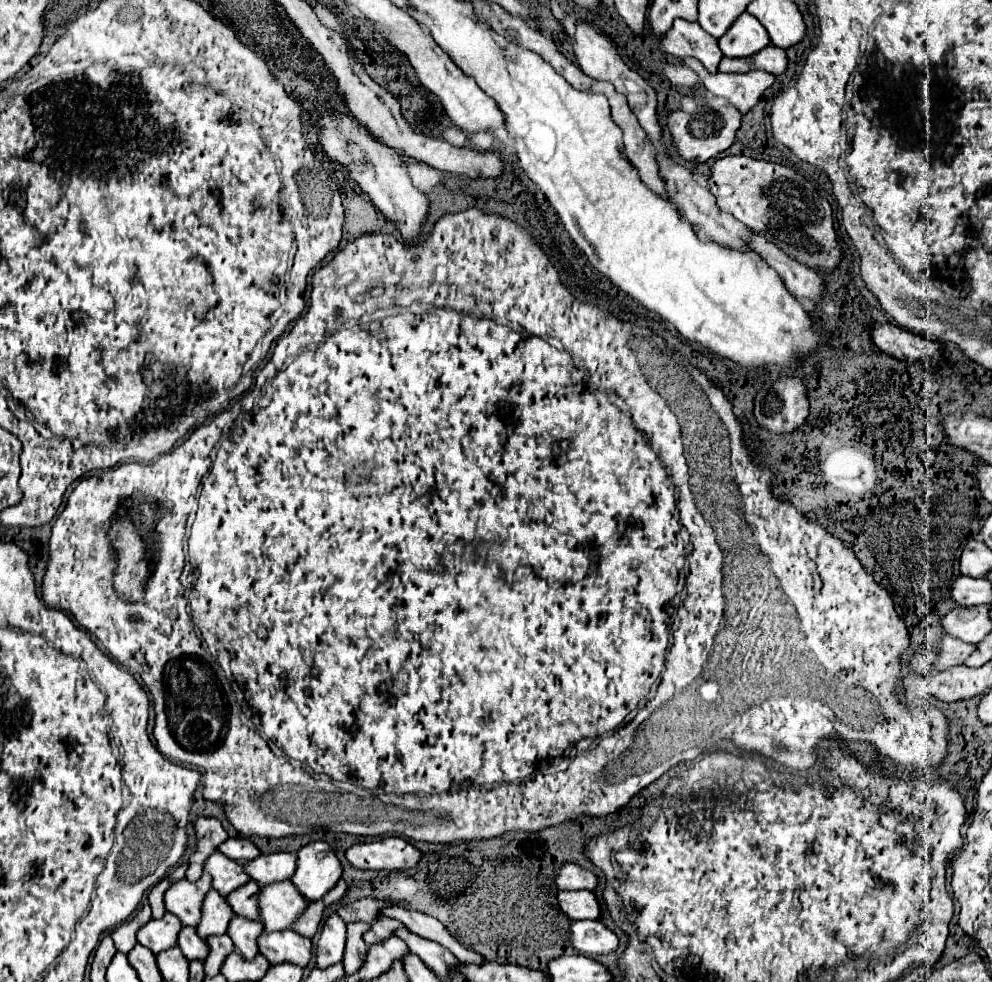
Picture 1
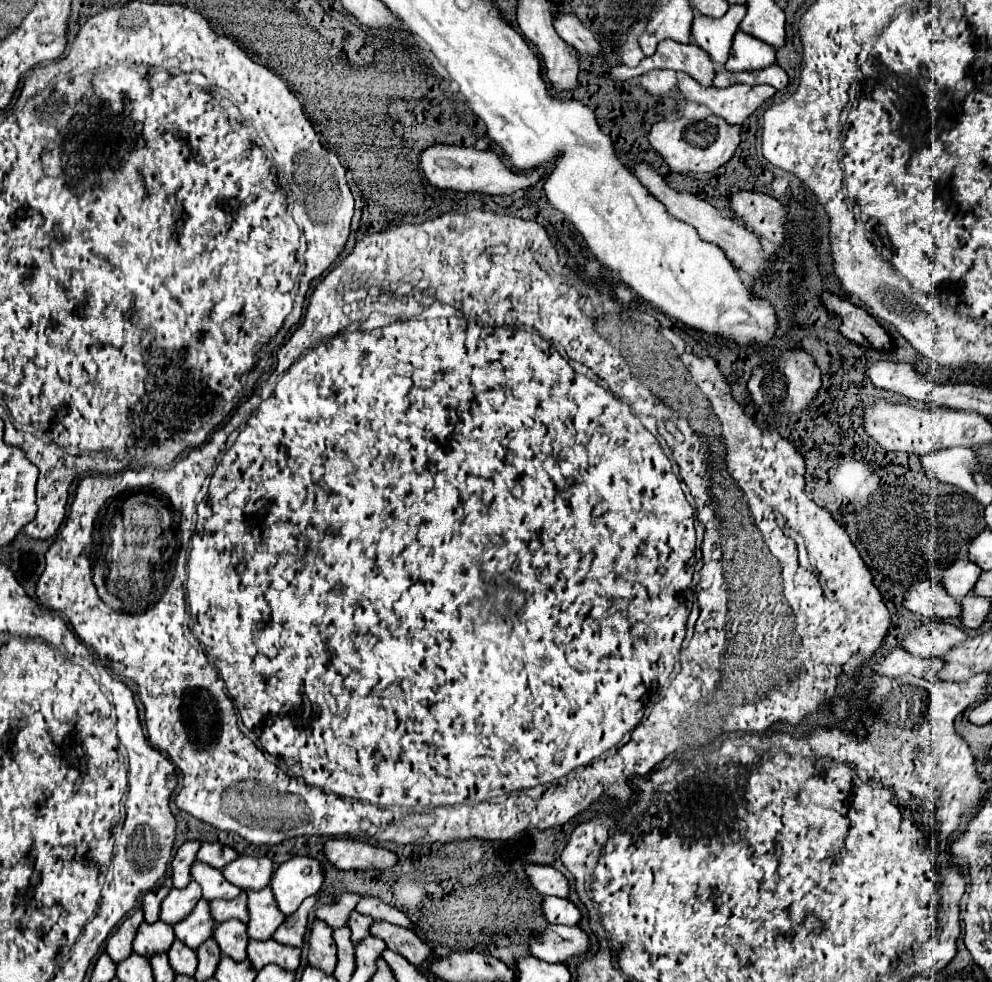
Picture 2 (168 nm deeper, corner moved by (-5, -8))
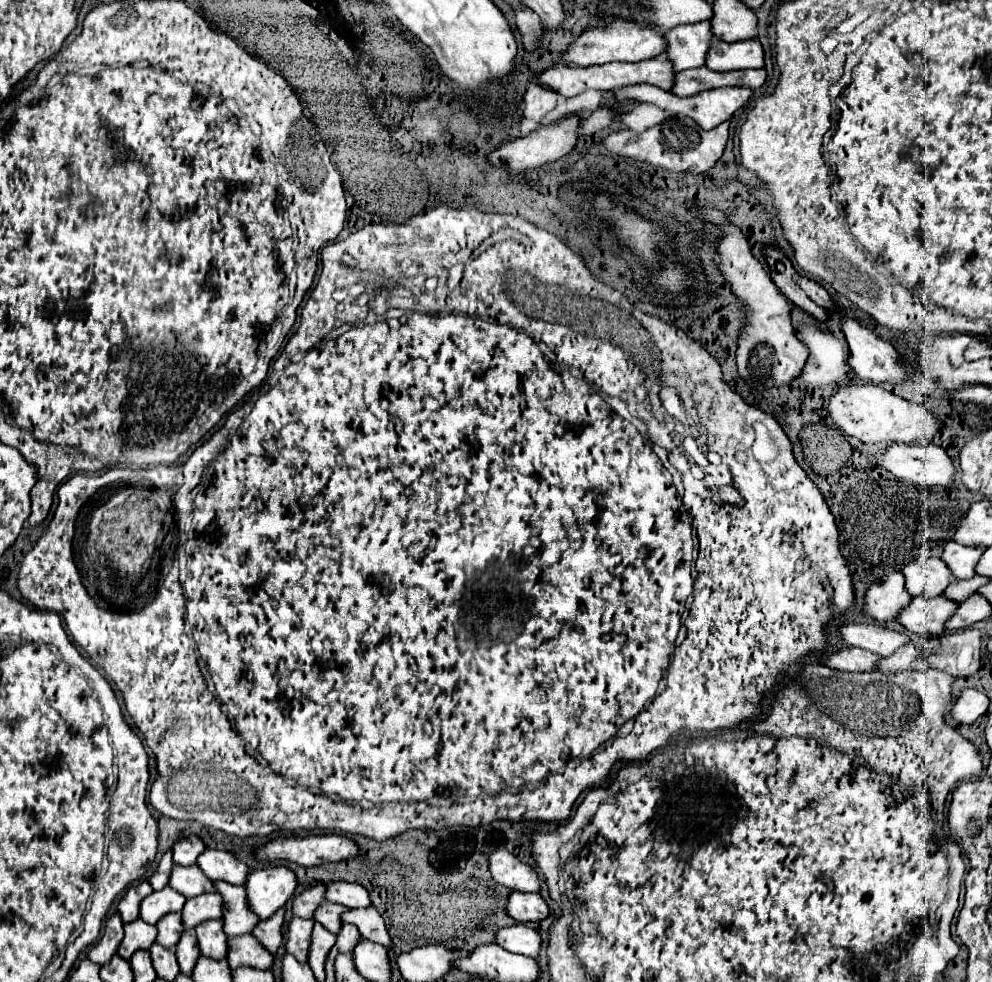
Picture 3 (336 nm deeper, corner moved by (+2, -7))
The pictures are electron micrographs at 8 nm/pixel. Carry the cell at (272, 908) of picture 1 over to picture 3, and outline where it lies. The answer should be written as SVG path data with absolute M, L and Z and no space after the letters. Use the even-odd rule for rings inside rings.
M213 881L217 893L221 893L223 897L223 931L229 937L237 937L237 935L247 935L253 931L255 923L259 923L259 917L253 913L247 905L247 897L245 897L245 889L225 883L225 881Z

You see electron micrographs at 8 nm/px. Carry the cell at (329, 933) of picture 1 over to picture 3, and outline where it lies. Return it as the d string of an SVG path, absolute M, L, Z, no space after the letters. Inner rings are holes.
M291 917L289 925L287 925L287 941L285 941L285 949L287 953L295 955L295 959L299 963L307 963L307 953L309 953L309 945L311 945L311 927L313 927L313 919L301 919L301 917Z

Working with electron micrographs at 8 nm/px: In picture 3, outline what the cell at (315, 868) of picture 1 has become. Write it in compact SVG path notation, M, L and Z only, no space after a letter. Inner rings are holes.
M287 867L255 869L247 875L245 883L249 909L259 915L259 919L267 919L291 899L295 887L295 873L291 869L287 871Z

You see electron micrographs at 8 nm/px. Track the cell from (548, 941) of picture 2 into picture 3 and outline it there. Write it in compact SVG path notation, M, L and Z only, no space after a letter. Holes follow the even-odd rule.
M517 923L517 925L511 925L511 927L497 929L495 943L501 945L503 949L511 951L511 953L519 953L519 955L537 959L541 937L535 929L529 929L521 923Z

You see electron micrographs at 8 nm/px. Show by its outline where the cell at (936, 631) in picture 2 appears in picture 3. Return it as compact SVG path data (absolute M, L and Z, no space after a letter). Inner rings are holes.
M843 623L837 627L837 631L839 631L839 637L843 639L845 645L861 647L861 649L867 649L867 651L877 653L881 657L891 655L903 643L909 641L909 635L891 631L891 629L883 629L877 623L869 623L869 625Z

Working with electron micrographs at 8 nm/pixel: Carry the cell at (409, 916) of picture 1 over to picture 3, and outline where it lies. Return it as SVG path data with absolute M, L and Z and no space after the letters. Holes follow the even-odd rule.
M335 881L335 883L327 883L327 891L325 891L325 899L331 903L339 903L343 907L369 907L369 895L365 891L365 887L361 887L359 883L347 883L347 881Z

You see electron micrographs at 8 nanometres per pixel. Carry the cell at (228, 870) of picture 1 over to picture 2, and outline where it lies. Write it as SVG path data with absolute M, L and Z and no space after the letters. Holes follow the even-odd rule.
M196 862L192 866L192 878L202 886L202 896L210 902L210 900L230 900L234 896L238 896L242 890L234 884L230 884L224 876L222 870L218 868L210 868L210 864L202 864Z

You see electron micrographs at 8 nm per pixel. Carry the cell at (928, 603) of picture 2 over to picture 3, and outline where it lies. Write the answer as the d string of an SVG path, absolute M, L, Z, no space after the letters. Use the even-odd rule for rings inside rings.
M899 571L887 573L879 583L871 585L865 593L863 615L875 621L893 621L895 615L909 605L911 595L905 591L905 579Z

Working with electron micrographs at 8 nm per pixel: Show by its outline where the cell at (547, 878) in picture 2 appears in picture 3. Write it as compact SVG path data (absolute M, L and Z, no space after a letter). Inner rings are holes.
M497 849L489 859L489 871L491 877L515 891L539 891L539 879L537 873L531 865L519 861L513 853L509 853L507 849Z

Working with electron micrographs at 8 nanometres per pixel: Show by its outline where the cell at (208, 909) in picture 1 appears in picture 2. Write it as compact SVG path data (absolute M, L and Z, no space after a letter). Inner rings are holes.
M200 900L188 918L174 924L174 934L178 940L182 940L186 946L194 950L198 948L198 944L202 944L202 940L212 938L214 928L216 924L214 918L210 916L208 900Z

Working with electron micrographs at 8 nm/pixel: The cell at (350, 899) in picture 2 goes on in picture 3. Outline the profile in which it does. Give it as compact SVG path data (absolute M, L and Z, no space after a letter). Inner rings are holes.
M315 885L315 887L309 887L307 891L295 895L291 909L293 909L295 915L299 915L303 919L311 919L313 911L323 901L325 901L325 885Z

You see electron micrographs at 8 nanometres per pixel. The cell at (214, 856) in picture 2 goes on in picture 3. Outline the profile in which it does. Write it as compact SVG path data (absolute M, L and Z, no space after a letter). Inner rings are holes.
M189 835L185 839L175 841L171 851L173 851L173 863L187 867L187 865L193 865L197 861L201 851L205 851L205 845L197 835Z

